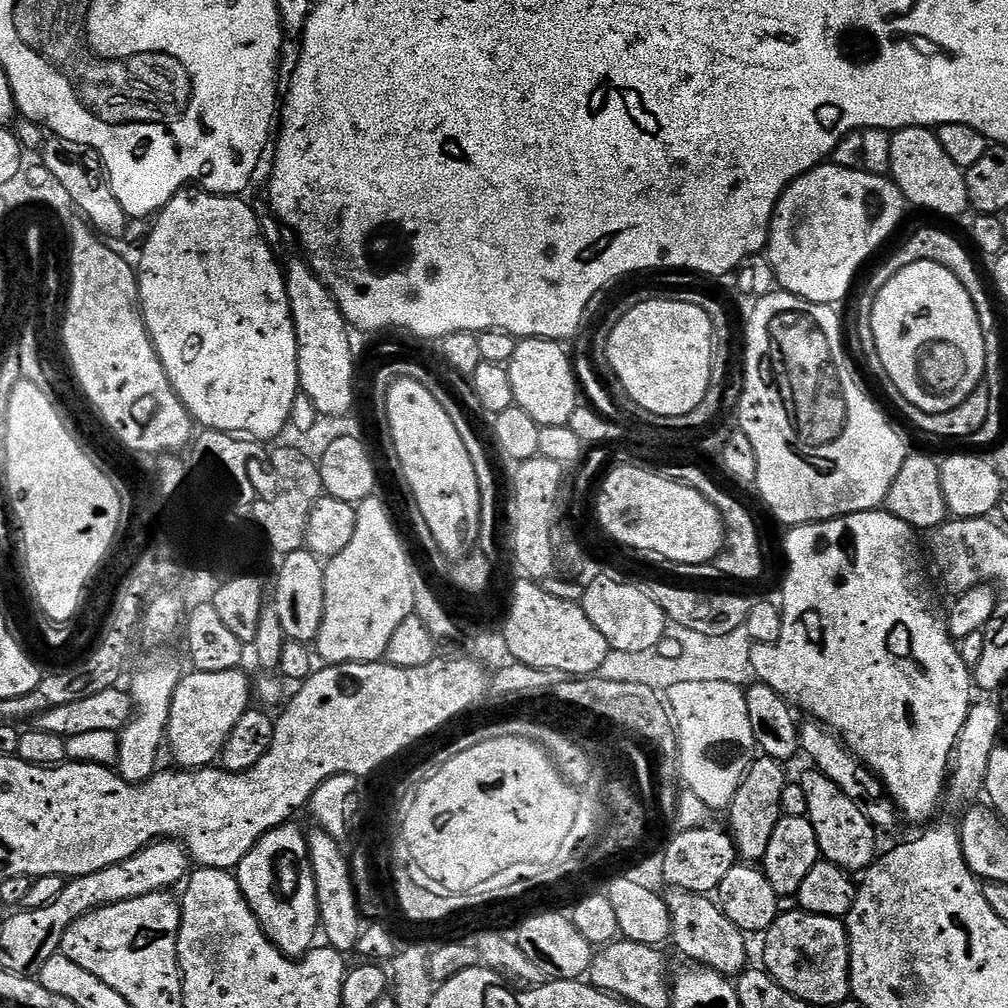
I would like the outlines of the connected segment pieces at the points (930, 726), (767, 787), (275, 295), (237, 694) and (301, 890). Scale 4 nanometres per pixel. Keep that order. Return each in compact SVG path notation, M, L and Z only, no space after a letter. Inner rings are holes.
M877 510L839 516L837 520L820 520L817 524L797 524L789 527L787 532L784 552L788 555L788 577L784 580L784 604L782 603L781 630L778 633L780 641L770 652L768 683L801 713L809 712L812 715L809 717L815 718L825 728L831 728L860 762L867 764L868 769L883 782L888 799L896 804L897 813L903 819L905 816L906 819L923 825L937 815L936 807L939 804L941 807L945 799L952 753L956 751L958 734L966 722L966 714L974 703L974 676L960 657L960 649L957 641L952 639L945 617L936 616L932 609L932 588L920 569L920 556L916 553L917 529L894 518L886 510Z
M761 755L748 765L744 781L738 786L731 804L726 809L727 827L736 843L736 855L744 862L763 862L766 849L770 847L770 838L774 835L774 826L778 826L782 815L782 790L790 782L790 776L784 773L785 765L778 760Z
M196 186L185 187L165 208L160 209L155 217L156 225L144 244L144 253L138 263L138 279L140 281L140 312L144 316L144 325L148 337L152 340L154 350L162 362L162 370L166 370L166 378L170 378L170 386L174 394L186 406L193 421L201 429L214 432L230 432L239 434L253 441L275 441L284 427L288 426L294 400L300 391L300 375L298 374L298 342L292 321L292 311L288 301L288 291L284 281L285 269L276 261L277 253L267 244L260 229L260 222L256 217L251 203L244 198L235 196L215 196L213 192L206 192Z
M195 670L181 675L178 686L174 690L174 698L170 706L168 719L167 747L172 747L172 756L179 767L184 770L206 768L215 765L220 758L220 751L226 746L226 738L230 738L230 730L242 714L246 714L253 699L254 688L248 684L248 676L244 670L218 670L218 674L206 674Z
M296 822L281 824L272 828L242 858L242 862L234 869L236 881L240 883L242 894L250 906L250 910L258 918L268 941L282 954L293 958L305 956L311 952L321 931L318 892L315 889L314 870L311 868L311 856L308 853L308 838L305 829L300 829Z

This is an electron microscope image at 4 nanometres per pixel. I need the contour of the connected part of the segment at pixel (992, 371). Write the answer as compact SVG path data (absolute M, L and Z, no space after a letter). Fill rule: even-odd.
M940 228L918 229L893 256L886 257L877 266L876 273L872 276L872 281L867 282L862 295L859 297L858 307L856 308L856 328L858 329L858 344L868 344L868 354L862 358L862 364L868 367L869 374L876 379L876 384L884 391L885 398L914 427L921 428L922 431L929 432L932 436L953 436L956 440L964 440L967 436L973 435L972 440L974 443L990 444L992 446L997 443L998 437L1001 435L1000 423L1004 420L1003 414L1000 413L1000 368L996 365L1000 360L999 354L996 353L996 347L1000 344L1000 328L996 325L995 310L988 305L988 288L984 285L984 280L980 277L980 272L976 269L975 262L972 261L973 253L969 252L950 233L943 232ZM919 260L938 262L942 266L946 266L946 270L950 270L950 274L954 274L954 278L958 278L958 282L962 282L962 286L966 286L966 290L972 296L974 306L980 310L982 334L984 335L986 346L990 350L986 354L986 362L989 364L986 373L986 383L979 384L974 390L974 394L970 394L970 398L966 398L966 402L962 402L962 406L954 406L954 410L943 412L942 414L930 414L926 410L913 408L912 403L902 394L902 390L898 390L898 386L894 386L890 374L886 374L886 366L882 366L882 358L876 360L878 352L872 352L874 340L868 340L868 326L872 323L872 319L868 316L868 304L874 304L875 298L872 292L877 295L878 290L882 290L882 286L886 286L886 282L890 282L890 278L894 278L894 274L898 274L898 270L902 270Z

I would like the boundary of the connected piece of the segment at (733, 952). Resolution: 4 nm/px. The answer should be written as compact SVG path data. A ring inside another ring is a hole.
M668 888L663 893L666 906L672 912L671 943L693 965L714 970L729 978L739 977L749 967L746 933L730 918L711 895L703 892L684 892L680 888Z

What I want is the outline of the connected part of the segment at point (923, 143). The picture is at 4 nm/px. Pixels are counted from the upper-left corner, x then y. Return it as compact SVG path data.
M901 128L891 133L890 168L891 179L896 181L900 193L911 207L913 204L940 216L960 216L969 211L965 169L954 166L946 150L942 150L942 142L938 142L933 129Z

